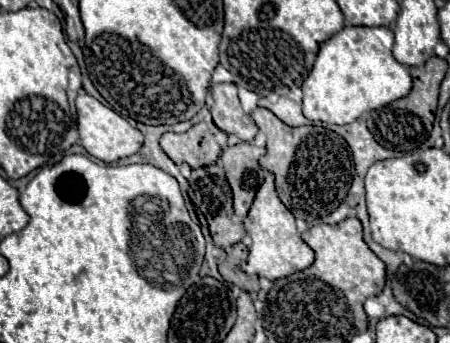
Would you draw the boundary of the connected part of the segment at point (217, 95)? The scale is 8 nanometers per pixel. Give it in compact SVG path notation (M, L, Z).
M232 82L214 84L212 98L214 98L214 104L210 112L212 112L214 124L226 134L236 134L240 140L252 142L258 128L250 118L250 114L242 110L238 100L238 88Z

